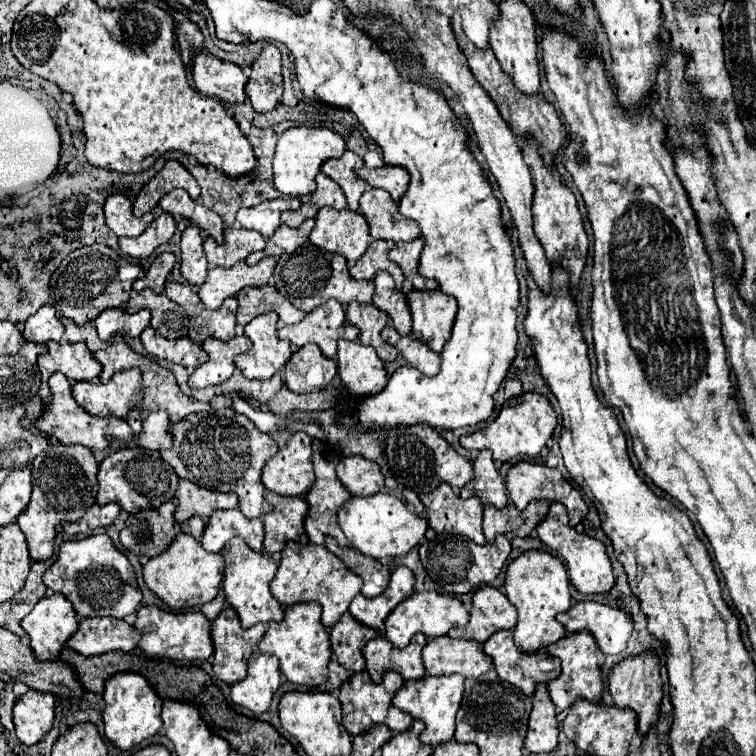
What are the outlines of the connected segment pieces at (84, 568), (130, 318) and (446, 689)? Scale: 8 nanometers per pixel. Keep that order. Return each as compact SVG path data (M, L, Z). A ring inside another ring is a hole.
M92 535L82 541L66 541L60 545L54 565L44 573L44 585L54 593L62 593L72 601L74 611L82 617L126 617L136 611L142 601L134 569L108 535Z
M122 307L108 309L108 311L102 311L94 323L98 329L98 337L102 341L108 341L116 333L138 337L150 325L150 311L142 309L138 313L128 313Z
M424 675L416 681L406 681L398 693L394 695L392 703L402 709L404 713L412 715L414 719L424 721L426 729L420 733L420 741L426 745L438 745L444 741L454 739L454 717L460 707L460 699L464 693L464 677L462 675L448 675L448 677L430 677Z

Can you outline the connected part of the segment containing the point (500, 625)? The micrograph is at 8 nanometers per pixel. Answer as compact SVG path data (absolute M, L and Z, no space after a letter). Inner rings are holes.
M484 585L478 587L472 597L470 621L464 627L452 629L448 635L458 639L476 639L478 643L484 643L494 631L514 629L514 625L516 625L514 605L496 587Z

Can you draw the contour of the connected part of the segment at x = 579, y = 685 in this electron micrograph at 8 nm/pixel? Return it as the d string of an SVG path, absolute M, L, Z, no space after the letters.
M578 631L578 633L568 633L566 639L560 639L552 645L548 645L548 653L560 659L562 673L558 679L548 683L548 693L552 703L562 711L568 709L576 697L586 697L592 703L600 703L600 693L602 693L602 673L598 667L596 659L596 641L588 631Z

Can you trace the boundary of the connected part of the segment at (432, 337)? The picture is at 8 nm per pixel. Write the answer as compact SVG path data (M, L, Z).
M412 289L408 295L408 307L412 313L412 335L436 353L442 353L444 343L452 335L454 317L458 311L456 299L440 289Z

